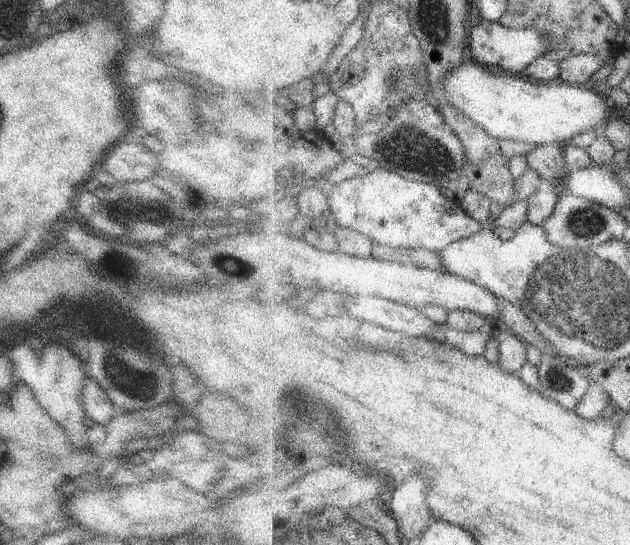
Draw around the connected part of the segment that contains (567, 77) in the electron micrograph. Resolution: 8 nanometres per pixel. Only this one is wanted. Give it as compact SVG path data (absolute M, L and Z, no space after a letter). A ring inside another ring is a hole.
M582 53L581 55L572 55L569 59L561 61L560 64L563 82L584 86L586 82L590 84L593 76L609 62L600 55Z

